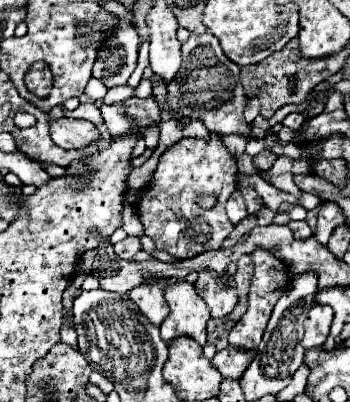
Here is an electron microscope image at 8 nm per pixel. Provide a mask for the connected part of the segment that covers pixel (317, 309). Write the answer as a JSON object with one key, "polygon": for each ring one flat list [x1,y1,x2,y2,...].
{"polygon":[[313,304,307,320,305,320,305,336,301,340,303,348,317,348,321,346,327,336,329,336,329,328,331,328,331,320,333,320,333,310,327,304]]}

